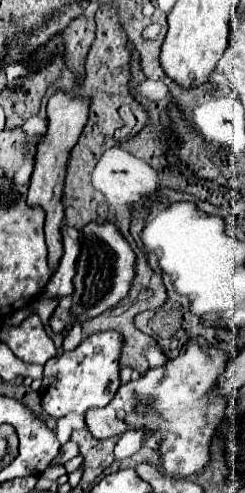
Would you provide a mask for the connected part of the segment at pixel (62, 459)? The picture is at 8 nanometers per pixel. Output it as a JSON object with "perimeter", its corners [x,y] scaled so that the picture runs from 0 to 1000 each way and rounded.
{"perimeter":[[[278,892],[261,905],[253,905],[253,917],[245,917],[245,925],[220,933],[220,937],[245,937],[245,941],[269,941],[286,929],[302,929],[318,921],[318,901],[310,897],[294,897],[294,892]]]}

